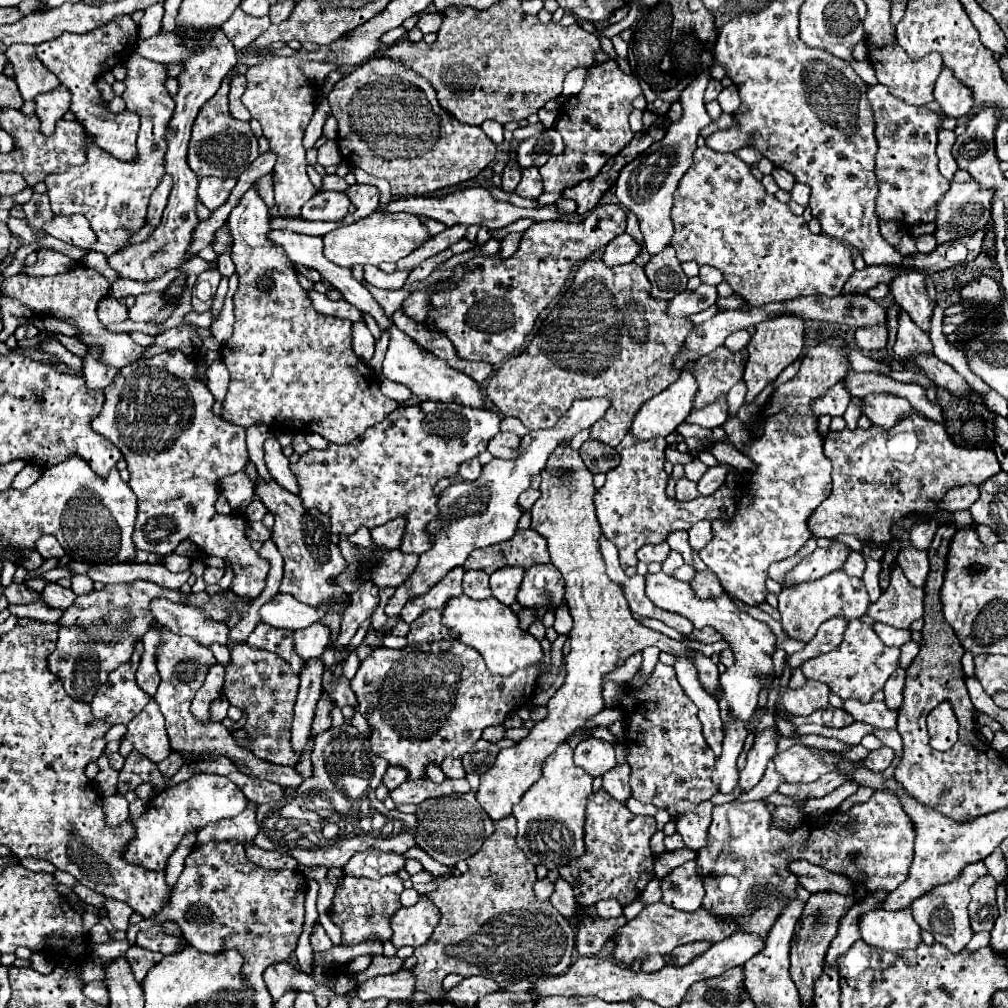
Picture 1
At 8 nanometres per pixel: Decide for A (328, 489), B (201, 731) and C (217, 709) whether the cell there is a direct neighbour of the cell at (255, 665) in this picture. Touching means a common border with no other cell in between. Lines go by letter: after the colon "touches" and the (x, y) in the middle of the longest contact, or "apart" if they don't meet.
A: apart
B: touches (268, 760)
C: touches (226, 699)

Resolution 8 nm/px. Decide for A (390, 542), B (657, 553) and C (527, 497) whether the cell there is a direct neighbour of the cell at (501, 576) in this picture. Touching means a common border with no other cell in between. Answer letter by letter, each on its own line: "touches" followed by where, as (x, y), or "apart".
A: apart
B: apart
C: apart

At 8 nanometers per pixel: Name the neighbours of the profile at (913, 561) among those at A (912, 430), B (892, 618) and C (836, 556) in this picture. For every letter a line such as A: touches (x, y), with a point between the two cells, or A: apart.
A: touches (901, 529)
B: touches (907, 578)
C: apart

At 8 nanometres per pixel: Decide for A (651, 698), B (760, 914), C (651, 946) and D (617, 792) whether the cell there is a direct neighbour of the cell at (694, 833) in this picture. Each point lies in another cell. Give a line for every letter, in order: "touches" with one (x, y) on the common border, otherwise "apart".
A: touches (692, 809)
B: touches (708, 830)
C: apart
D: apart

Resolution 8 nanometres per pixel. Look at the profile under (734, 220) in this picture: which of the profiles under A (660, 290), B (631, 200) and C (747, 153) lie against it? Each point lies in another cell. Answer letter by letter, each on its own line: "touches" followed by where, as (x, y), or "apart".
A: touches (676, 255)
B: touches (674, 193)
C: touches (742, 160)

